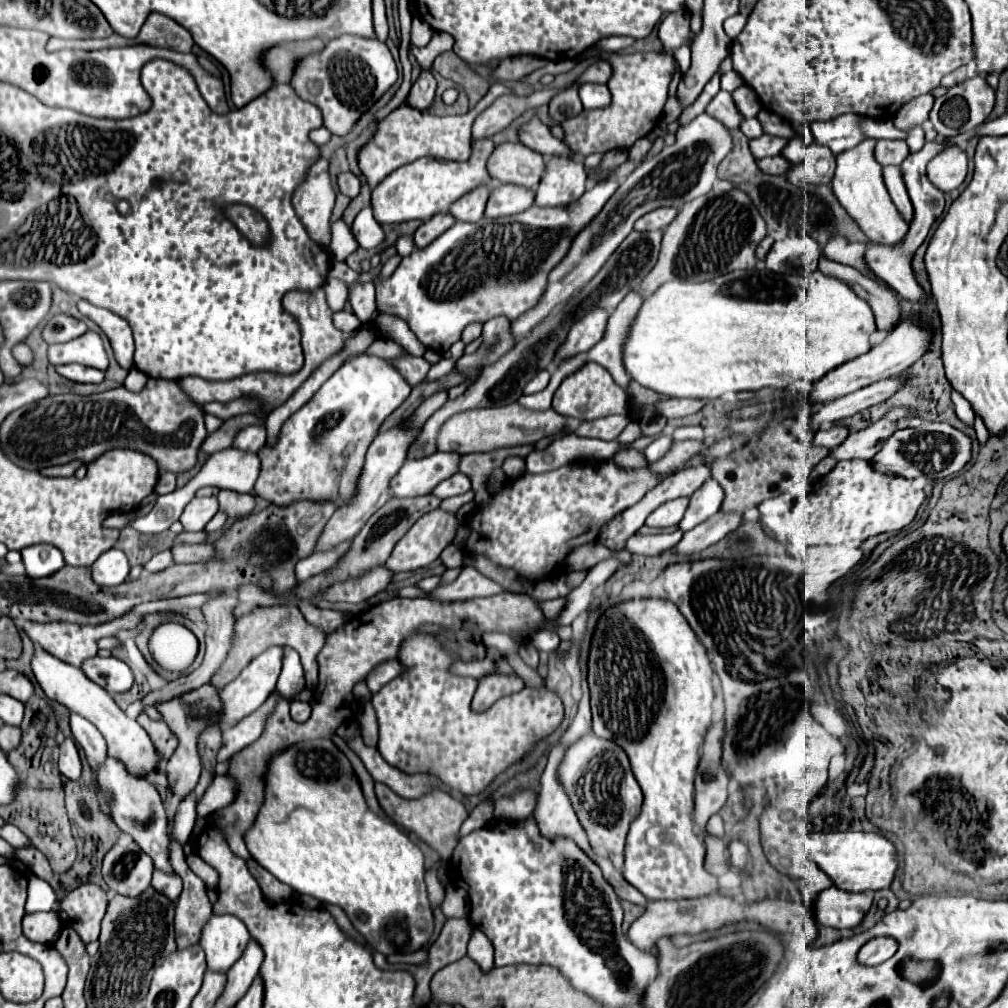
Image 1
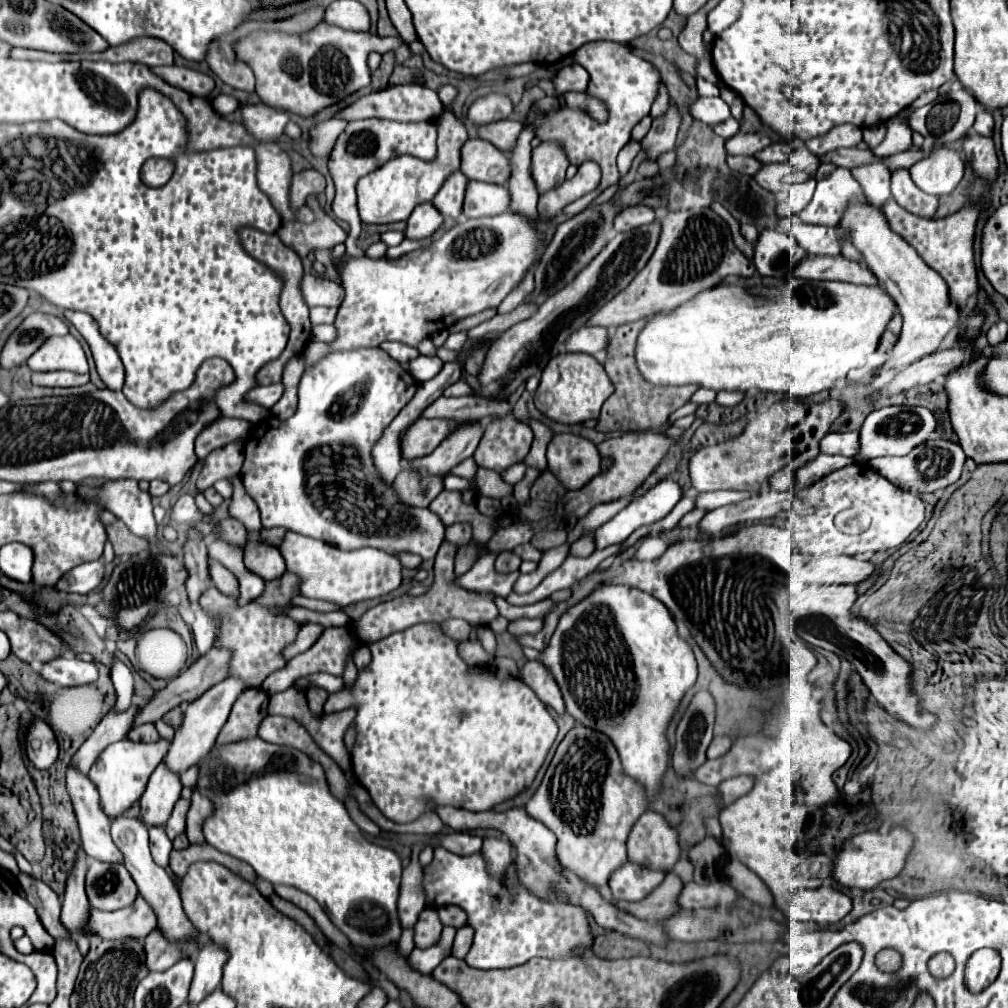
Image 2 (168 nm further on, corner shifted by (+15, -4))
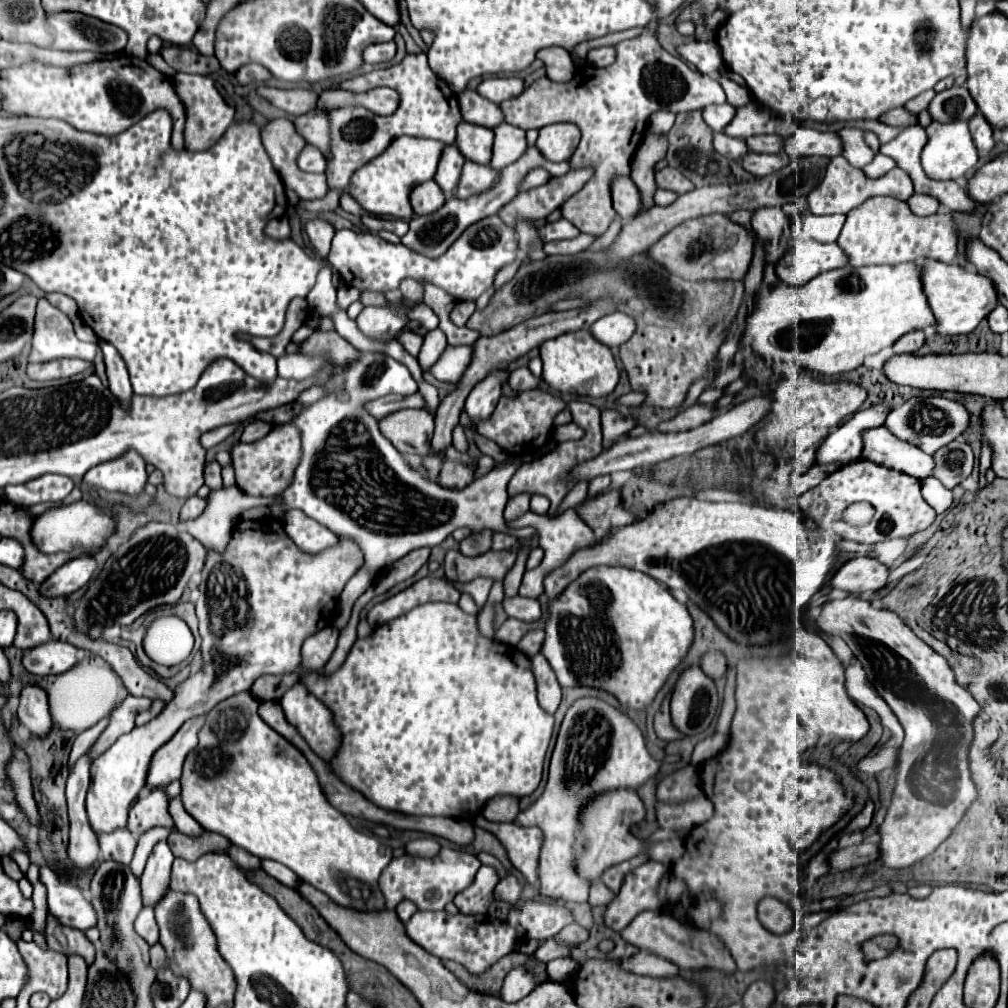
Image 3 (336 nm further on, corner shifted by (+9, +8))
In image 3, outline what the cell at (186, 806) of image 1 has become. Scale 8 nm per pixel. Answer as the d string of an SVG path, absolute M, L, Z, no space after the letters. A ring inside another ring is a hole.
M160 841L154 851L148 857L146 869L140 875L140 887L142 887L142 905L144 907L156 907L158 899L166 895L168 891L168 879L170 879L170 867L172 867L174 855L170 853L170 847L166 841Z

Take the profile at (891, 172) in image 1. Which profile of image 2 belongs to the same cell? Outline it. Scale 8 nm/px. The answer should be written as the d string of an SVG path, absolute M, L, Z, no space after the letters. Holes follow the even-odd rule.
M872 163L866 167L858 167L852 171L856 181L862 185L864 195L872 205L884 205L892 199L890 191L890 171L884 163Z

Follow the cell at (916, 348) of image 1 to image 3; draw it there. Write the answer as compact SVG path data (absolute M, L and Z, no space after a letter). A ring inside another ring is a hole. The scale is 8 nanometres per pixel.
M924 259L922 269L924 269L924 277L922 277L924 293L938 319L938 325L934 327L936 333L942 333L942 335L970 333L978 327L982 319L988 317L992 307L998 303L996 287L994 283L990 283L986 275L972 273L962 269L960 265L946 265L934 259Z

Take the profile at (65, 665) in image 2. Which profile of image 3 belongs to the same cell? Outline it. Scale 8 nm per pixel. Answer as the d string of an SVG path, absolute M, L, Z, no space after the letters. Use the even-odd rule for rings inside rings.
M50 639L24 651L22 665L34 675L58 675L78 663L78 649L70 643Z

